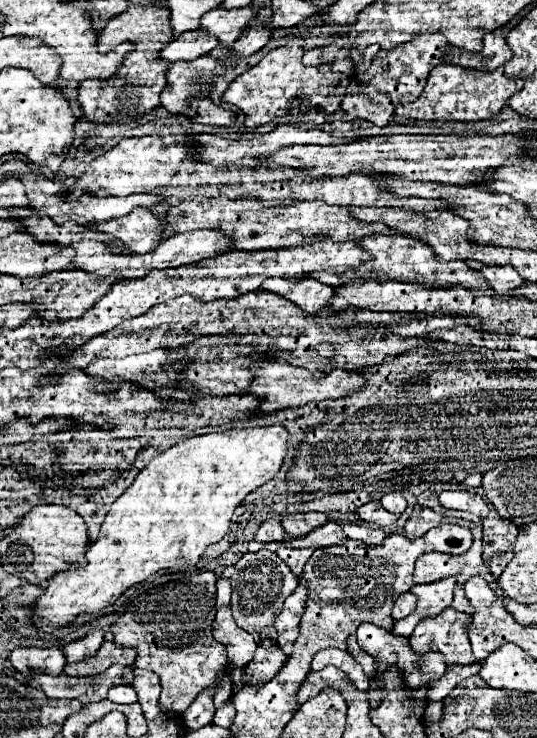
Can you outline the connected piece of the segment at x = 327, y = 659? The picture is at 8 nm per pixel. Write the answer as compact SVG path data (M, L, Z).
M329 647L329 649L321 649L313 661L311 661L311 669L313 671L319 671L327 665L333 665L337 669L341 669L353 683L353 687L357 687L359 691L367 691L369 689L369 679L367 675L363 673L363 669L349 657L347 651L341 651L341 649L335 649L335 647Z

